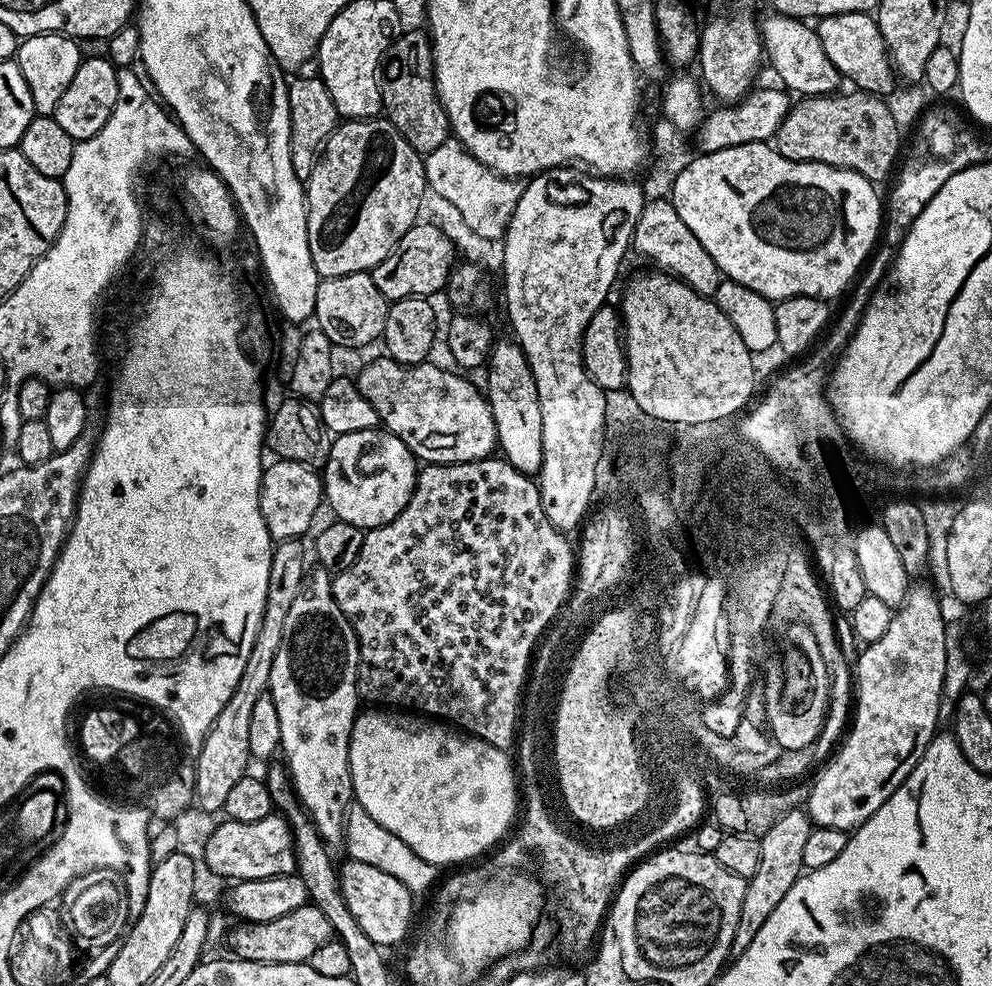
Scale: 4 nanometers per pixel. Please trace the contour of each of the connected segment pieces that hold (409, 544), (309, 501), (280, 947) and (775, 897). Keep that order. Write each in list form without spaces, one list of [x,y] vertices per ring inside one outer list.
[[[503,458],[475,460],[474,462],[466,462],[465,464],[430,464],[421,467],[416,473],[416,485],[410,494],[410,502],[406,502],[404,509],[390,522],[386,522],[377,528],[367,529],[362,538],[362,550],[358,550],[358,558],[354,558],[354,563],[351,566],[346,566],[346,570],[337,572],[332,576],[334,602],[338,602],[342,614],[346,614],[346,618],[352,623],[352,629],[360,647],[360,665],[358,666],[358,674],[356,675],[357,697],[361,701],[369,700],[372,703],[369,705],[372,706],[387,706],[392,710],[411,710],[413,713],[423,714],[429,718],[439,718],[441,721],[447,722],[457,729],[467,732],[469,736],[476,736],[480,740],[485,740],[490,746],[505,750],[511,749],[518,736],[518,713],[522,708],[522,693],[525,691],[526,681],[529,678],[529,669],[533,662],[533,655],[545,632],[548,631],[549,625],[560,615],[561,609],[570,596],[570,589],[574,584],[574,548],[573,545],[572,548],[568,545],[568,539],[569,537],[565,533],[552,525],[550,518],[546,518],[546,510],[542,510],[539,483],[533,477],[526,475],[525,472],[519,472],[517,468],[510,466],[507,460]]]
[[[279,458],[273,459],[271,461],[273,464],[263,469],[262,475],[260,477],[260,509],[262,510],[262,518],[266,522],[266,530],[272,535],[273,541],[279,542],[282,540],[295,540],[297,538],[303,537],[303,532],[307,530],[312,524],[312,519],[316,516],[316,511],[319,510],[320,504],[322,508],[322,501],[324,500],[324,486],[322,483],[322,476],[319,471],[310,466],[306,466],[302,462],[290,462],[289,460],[282,460]]]
[[[311,902],[298,906],[290,914],[282,914],[282,918],[262,920],[259,922],[244,922],[241,928],[233,927],[230,932],[232,948],[237,957],[242,960],[253,960],[258,964],[304,963],[311,961],[314,950],[327,940],[333,939],[334,933],[326,916]]]
[[[803,807],[790,810],[766,830],[766,834],[759,837],[760,850],[758,868],[747,879],[742,898],[742,908],[739,911],[738,923],[734,930],[734,939],[731,943],[729,955],[736,959],[745,952],[746,947],[754,940],[756,933],[762,928],[766,918],[774,912],[774,909],[782,898],[786,896],[790,886],[797,881],[802,874],[802,853],[806,846],[806,838],[810,838],[814,825],[807,811]]]

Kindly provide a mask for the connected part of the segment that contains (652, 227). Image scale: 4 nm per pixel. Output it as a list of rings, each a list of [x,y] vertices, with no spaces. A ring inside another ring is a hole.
[[[649,199],[644,205],[642,214],[638,218],[638,226],[632,235],[631,251],[637,252],[644,260],[649,260],[649,265],[655,266],[659,271],[666,272],[670,276],[681,280],[686,286],[690,286],[700,296],[715,297],[722,279],[719,266],[710,258],[706,246],[694,238],[690,226],[678,218],[678,210],[674,210],[671,199]]]

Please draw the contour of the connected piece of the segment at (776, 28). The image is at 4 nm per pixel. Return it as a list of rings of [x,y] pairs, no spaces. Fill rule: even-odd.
[[[768,14],[762,20],[762,48],[766,53],[766,60],[772,63],[776,76],[781,85],[789,93],[806,96],[827,96],[835,93],[839,84],[842,84],[840,72],[826,58],[826,50],[822,50],[822,42],[818,38],[815,27],[809,26],[805,21],[790,16]]]

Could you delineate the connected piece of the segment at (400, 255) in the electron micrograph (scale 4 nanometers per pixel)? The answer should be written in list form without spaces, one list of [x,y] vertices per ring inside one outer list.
[[[413,224],[406,234],[402,234],[402,238],[398,238],[394,250],[390,250],[390,254],[386,254],[386,258],[382,258],[371,273],[374,286],[378,286],[378,290],[390,302],[411,296],[432,298],[435,292],[445,291],[448,275],[457,260],[458,253],[452,242],[437,227]]]

